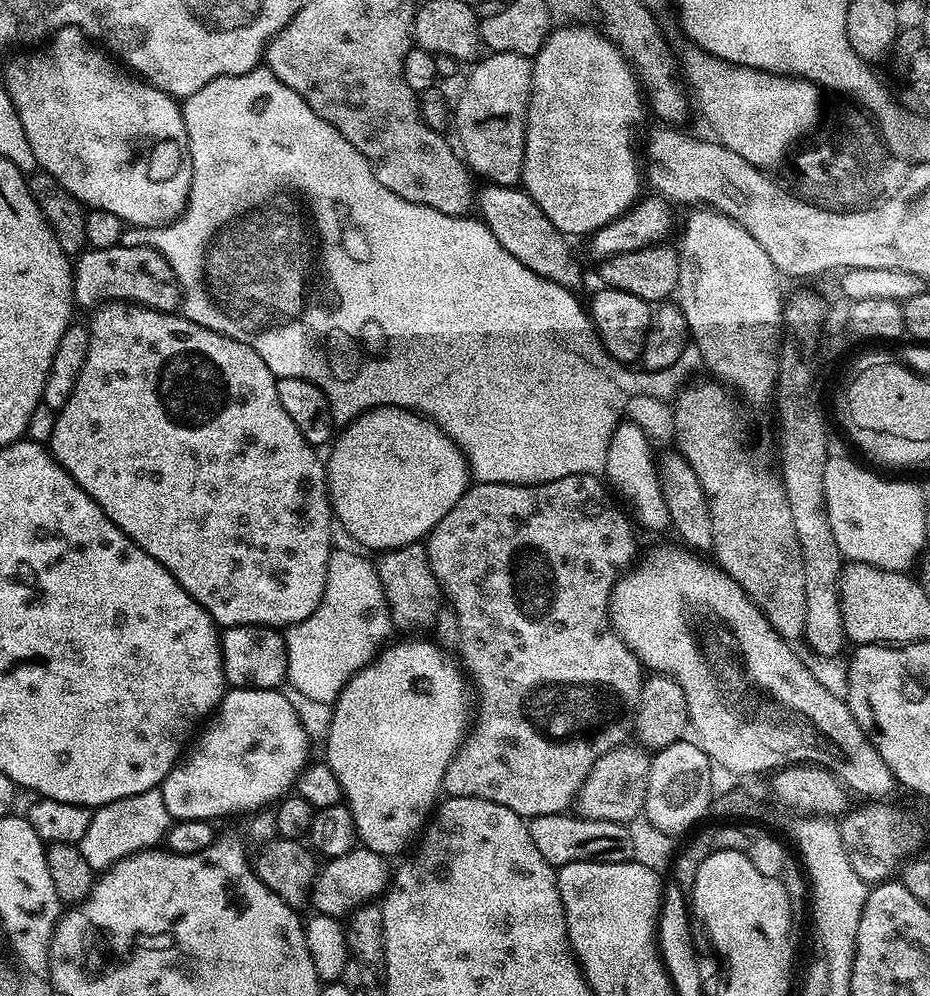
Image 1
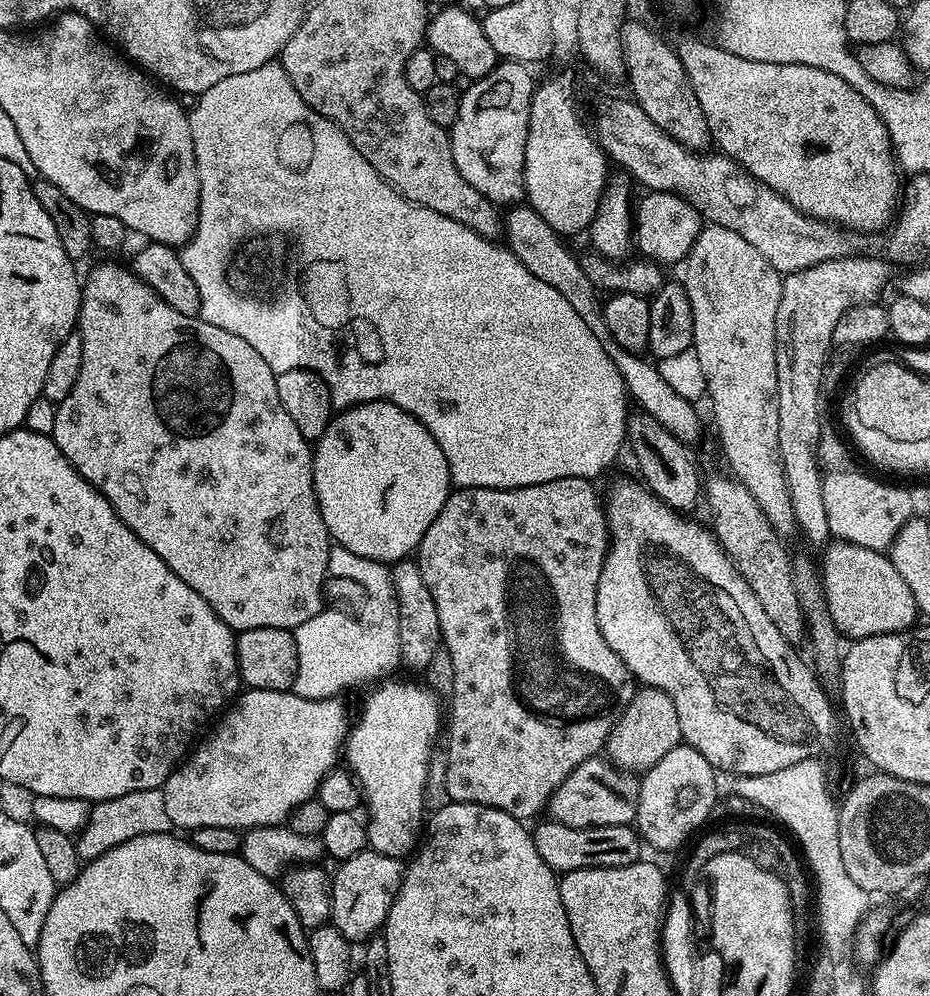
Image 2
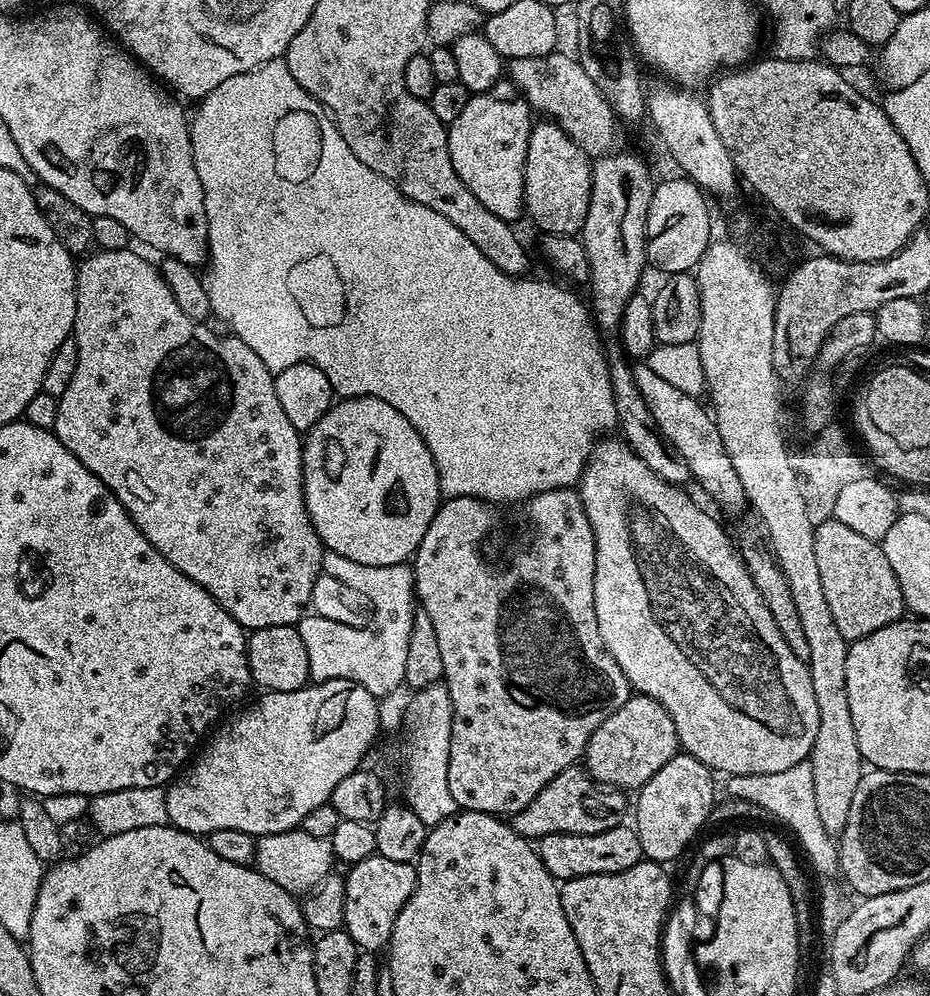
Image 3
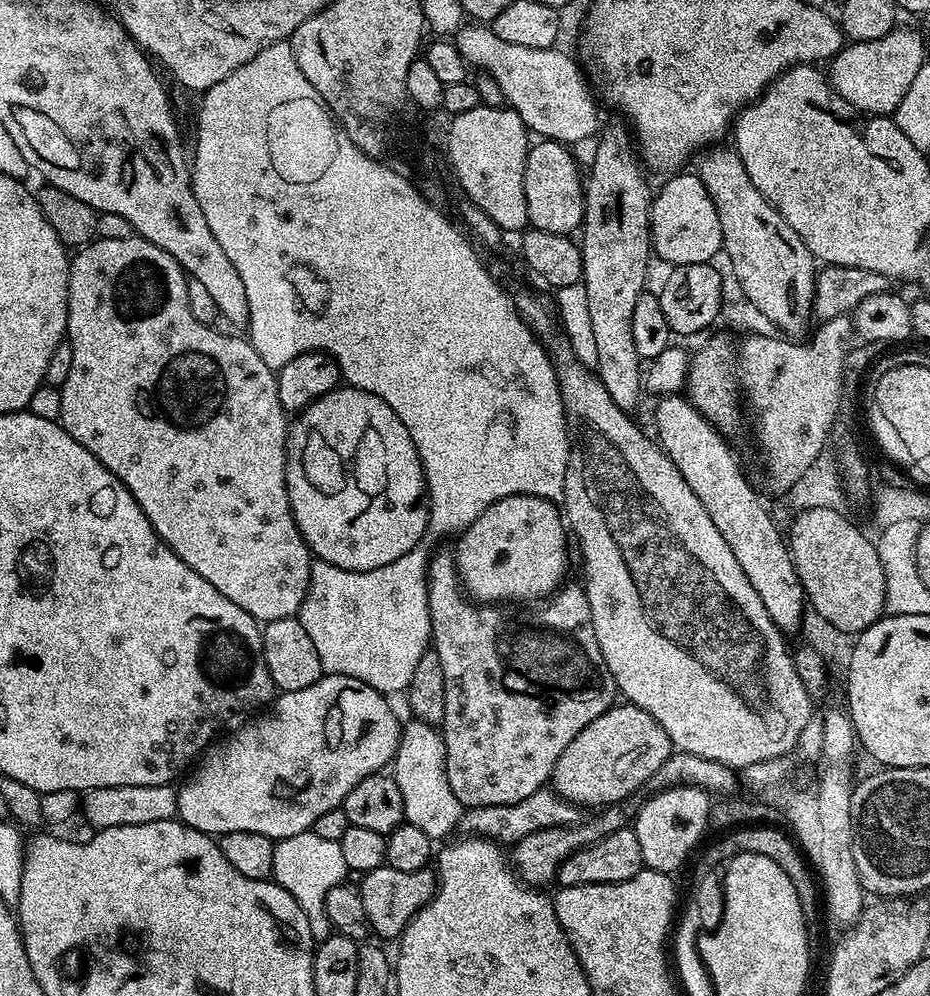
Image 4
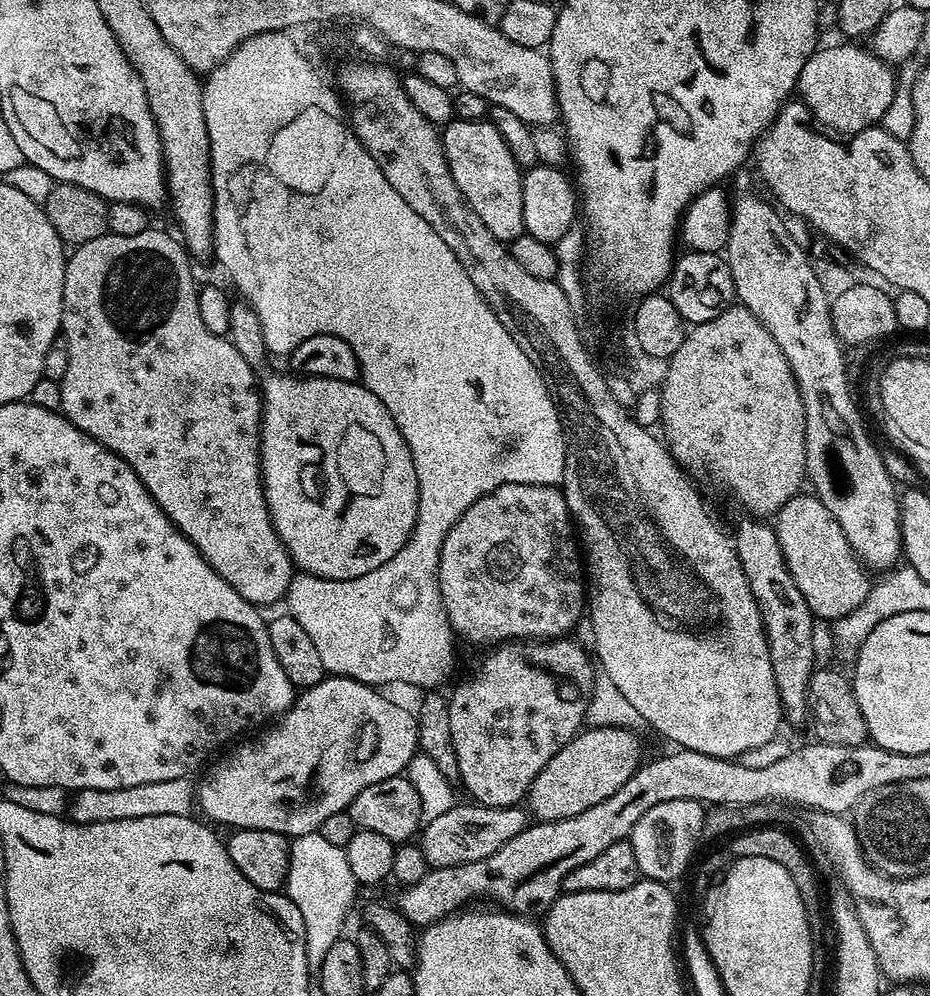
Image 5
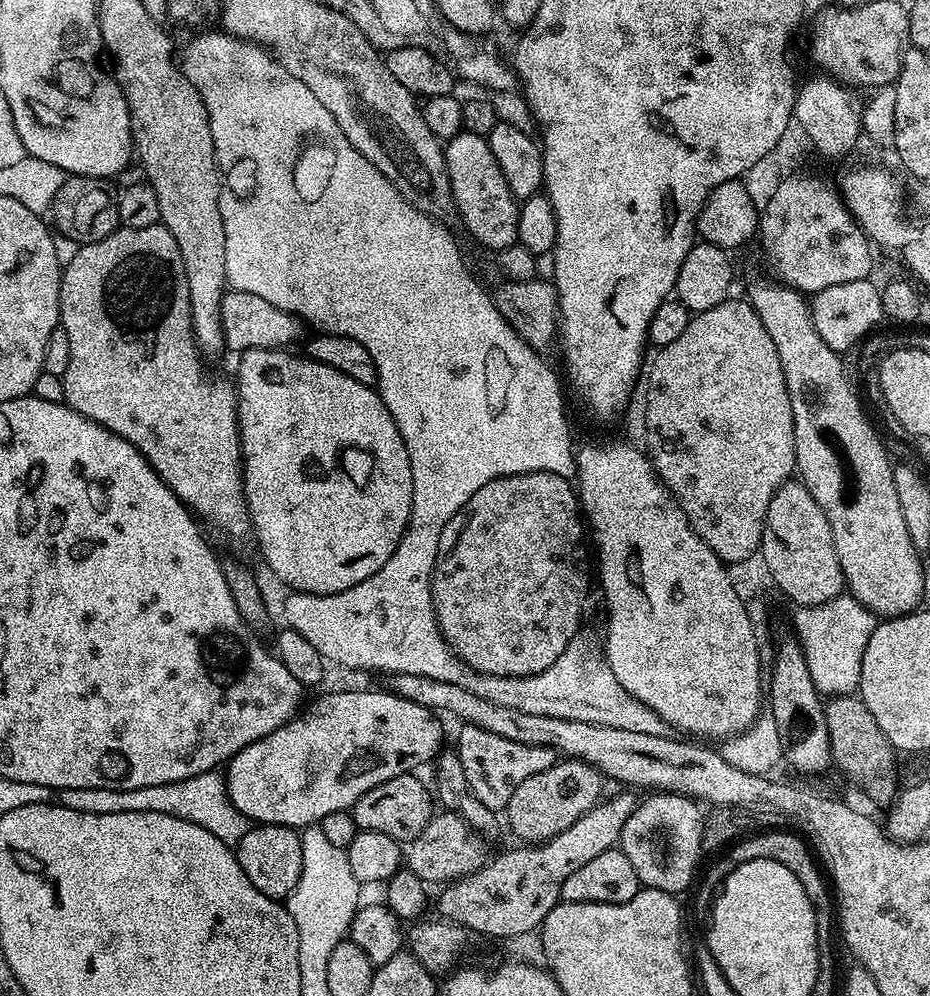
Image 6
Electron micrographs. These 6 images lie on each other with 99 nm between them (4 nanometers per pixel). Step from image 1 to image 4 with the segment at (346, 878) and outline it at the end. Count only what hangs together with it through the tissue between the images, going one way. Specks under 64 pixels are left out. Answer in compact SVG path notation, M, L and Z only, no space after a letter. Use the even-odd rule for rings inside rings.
M387 866L363 873L358 891L362 910L368 919L369 929L381 936L379 939L395 941L404 928L432 900L436 893L436 873L431 867L422 870L394 870Z

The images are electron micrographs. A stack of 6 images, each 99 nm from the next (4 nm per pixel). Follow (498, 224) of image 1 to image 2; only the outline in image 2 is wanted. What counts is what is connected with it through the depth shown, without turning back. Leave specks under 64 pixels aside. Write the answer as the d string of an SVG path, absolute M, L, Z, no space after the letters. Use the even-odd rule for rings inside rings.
M521 202L509 207L507 212L502 220L502 236L506 241L506 247L516 255L518 262L522 262L522 266L526 266L526 270L530 270L530 274L534 274L534 278L542 278L546 286L554 286L554 290L558 290L558 294L562 294L562 298L566 298L566 302L570 302L570 306L578 310L582 322L586 322L586 326L594 330L594 338L598 338L602 350L610 354L610 362L618 366L618 374L622 374L622 382L629 397L635 403L637 400L640 403L639 407L654 417L663 428L670 430L672 436L689 438L688 436L698 435L700 416L696 413L697 405L682 398L682 394L674 394L670 382L662 378L659 367L651 359L630 350L622 350L622 346L614 342L610 326L606 326L601 293L594 286L594 282L586 278L586 270L580 265L577 253L572 253L564 245L567 244L565 237L555 232L546 222L546 218L542 218L542 214L538 214L527 203Z

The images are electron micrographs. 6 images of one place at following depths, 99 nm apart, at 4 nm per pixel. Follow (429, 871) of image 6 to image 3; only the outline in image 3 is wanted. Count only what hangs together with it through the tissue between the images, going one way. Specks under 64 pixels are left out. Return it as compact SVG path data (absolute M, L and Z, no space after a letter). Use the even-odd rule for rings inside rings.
M573 766L562 770L558 778L550 778L538 798L522 811L511 817L513 830L530 841L539 841L541 836L550 834L602 834L611 828L621 827L624 811L629 811L630 800L619 788L600 784L583 767Z

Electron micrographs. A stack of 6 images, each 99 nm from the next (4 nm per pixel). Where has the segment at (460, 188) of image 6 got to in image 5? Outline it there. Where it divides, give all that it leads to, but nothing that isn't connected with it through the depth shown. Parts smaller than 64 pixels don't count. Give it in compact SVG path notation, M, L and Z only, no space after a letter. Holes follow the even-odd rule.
M453 119L451 124L443 125L442 139L446 162L450 166L450 174L454 174L454 182L458 182L458 190L462 190L470 210L474 210L474 214L486 222L490 234L505 242L525 235L522 222L522 169L491 119Z

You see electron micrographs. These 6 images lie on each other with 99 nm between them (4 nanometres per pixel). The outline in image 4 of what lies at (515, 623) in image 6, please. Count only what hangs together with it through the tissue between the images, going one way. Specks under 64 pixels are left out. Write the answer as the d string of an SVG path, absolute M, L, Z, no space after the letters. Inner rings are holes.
M518 494L510 498L502 498L498 502L494 502L486 510L482 510L482 514L478 514L478 518L470 527L459 533L460 540L454 547L454 559L456 562L456 573L460 575L461 585L471 599L477 602L516 602L519 596L532 596L528 598L544 598L549 595L565 579L564 575L568 572L568 540L570 544L570 532L566 527L566 521L562 515L561 509L558 507L557 501L547 500L546 498L538 498L530 494Z

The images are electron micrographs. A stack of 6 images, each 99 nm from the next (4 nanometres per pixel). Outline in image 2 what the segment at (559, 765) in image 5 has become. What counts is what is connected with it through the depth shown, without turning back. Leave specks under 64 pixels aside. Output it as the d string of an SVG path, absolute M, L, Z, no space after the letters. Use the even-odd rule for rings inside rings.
M640 686L637 687L630 706L626 706L626 710L608 736L606 752L617 767L643 774L649 768L653 768L659 760L666 758L666 754L670 754L670 750L674 750L680 743L682 737L678 710L674 710L670 694L666 694L660 688Z

